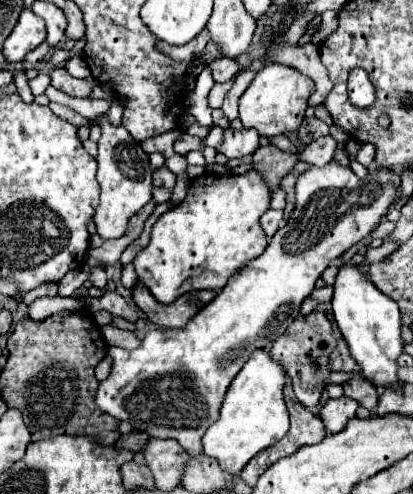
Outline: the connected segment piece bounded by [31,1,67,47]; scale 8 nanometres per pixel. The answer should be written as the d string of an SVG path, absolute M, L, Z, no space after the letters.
M35 1L31 11L35 15L39 15L47 25L47 39L45 39L47 45L51 45L51 47L59 45L63 41L63 31L67 25L63 11L57 9L53 3L47 3L47 1Z

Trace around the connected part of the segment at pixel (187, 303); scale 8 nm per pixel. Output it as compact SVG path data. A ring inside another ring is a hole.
M137 283L133 287L133 299L135 299L137 307L153 323L163 325L163 327L173 327L173 329L185 327L185 323L193 315L197 315L207 303L211 303L215 295L217 295L215 291L189 291L189 293L181 295L177 301L173 301L171 305L161 305L161 303L153 301L153 295L141 283Z

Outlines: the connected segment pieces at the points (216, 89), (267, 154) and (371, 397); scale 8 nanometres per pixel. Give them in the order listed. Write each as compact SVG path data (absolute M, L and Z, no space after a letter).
M229 79L227 83L215 83L213 89L211 89L211 93L209 93L209 107L213 107L213 109L221 107L223 97L231 89L231 85L233 85L233 79Z
M275 145L259 147L253 153L253 161L251 161L253 169L257 173L261 173L263 181L269 185L271 193L275 193L279 189L281 179L285 177L285 173L289 173L293 169L295 163L297 163L297 155L283 153Z
M353 371L353 377L343 383L343 391L347 397L359 401L359 405L363 405L369 411L377 407L377 397L379 397L377 389L373 389L373 385L369 385L369 381L365 381L359 375L359 371Z

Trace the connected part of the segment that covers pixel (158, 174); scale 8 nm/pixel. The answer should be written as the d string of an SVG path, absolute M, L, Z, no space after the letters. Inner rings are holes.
M167 167L157 169L152 175L152 183L155 187L165 187L165 189L169 189L169 191L175 187L175 179L177 179L177 177L175 177Z

